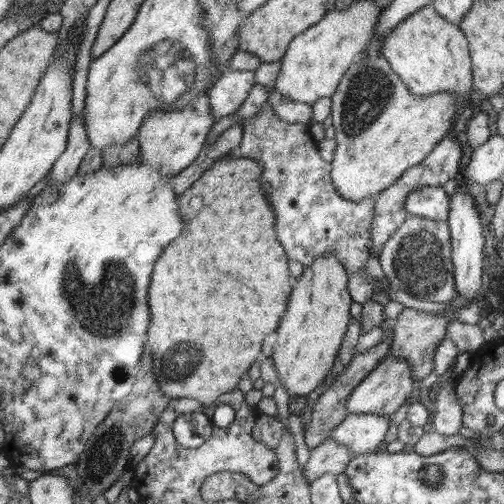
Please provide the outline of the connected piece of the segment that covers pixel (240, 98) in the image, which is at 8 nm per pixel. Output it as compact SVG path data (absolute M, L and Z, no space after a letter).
M225 71L208 91L211 113L215 122L238 110L246 100L250 89L256 84L253 72Z

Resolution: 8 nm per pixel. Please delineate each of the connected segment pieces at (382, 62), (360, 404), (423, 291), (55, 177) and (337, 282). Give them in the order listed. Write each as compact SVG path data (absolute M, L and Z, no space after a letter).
M376 51L354 63L344 74L330 99L330 120L336 129L334 140L337 144L330 162L331 181L338 194L352 202L360 202L368 197L375 198L381 191L396 183L405 170L419 165L448 134L448 130L453 128L460 112L454 93L440 91L425 97L412 94L406 84L392 71L390 63Z
M389 350L378 366L350 393L347 400L348 414L378 414L384 418L392 418L400 406L405 404L405 400L414 394L411 374L409 362L403 358L396 358Z
M408 215L391 234L379 254L379 261L392 287L421 301L451 301L456 294L451 234L447 222Z
M83 112L74 115L69 124L67 147L52 165L48 176L59 185L76 176L84 156L91 147Z
M324 253L316 257L309 267L303 269L296 284L291 287L286 312L275 330L278 337L273 344L271 355L278 373L277 380L286 388L290 398L310 394L317 386L323 384L323 380L333 367L351 319L353 300L348 291L348 278L347 270L340 259L334 253Z

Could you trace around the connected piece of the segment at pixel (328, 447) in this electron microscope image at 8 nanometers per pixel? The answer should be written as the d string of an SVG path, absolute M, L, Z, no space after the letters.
M327 439L310 452L310 459L303 468L304 478L311 483L324 474L338 476L346 471L352 458L350 450L346 450L334 440Z

